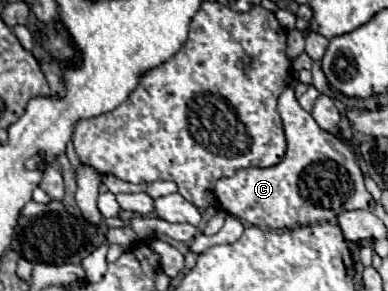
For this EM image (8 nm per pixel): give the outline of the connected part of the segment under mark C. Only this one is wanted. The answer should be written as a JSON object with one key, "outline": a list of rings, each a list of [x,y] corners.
{"outline":[[[289,86],[281,96],[277,110],[283,118],[287,136],[285,158],[271,168],[245,168],[231,178],[221,178],[215,186],[219,206],[259,228],[293,228],[295,224],[313,224],[333,220],[345,210],[369,208],[371,194],[365,188],[361,168],[353,152],[337,136],[317,126],[313,116],[299,106],[295,90]]]}

